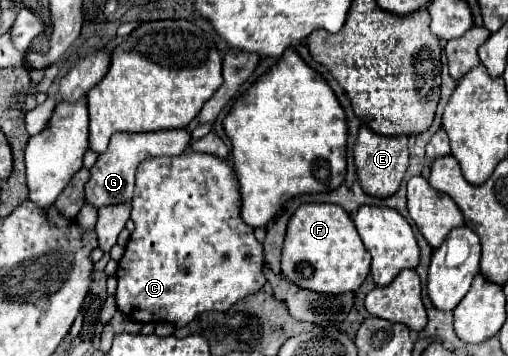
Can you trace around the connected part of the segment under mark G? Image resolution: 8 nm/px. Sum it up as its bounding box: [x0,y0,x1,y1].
[84,130,190,208]

